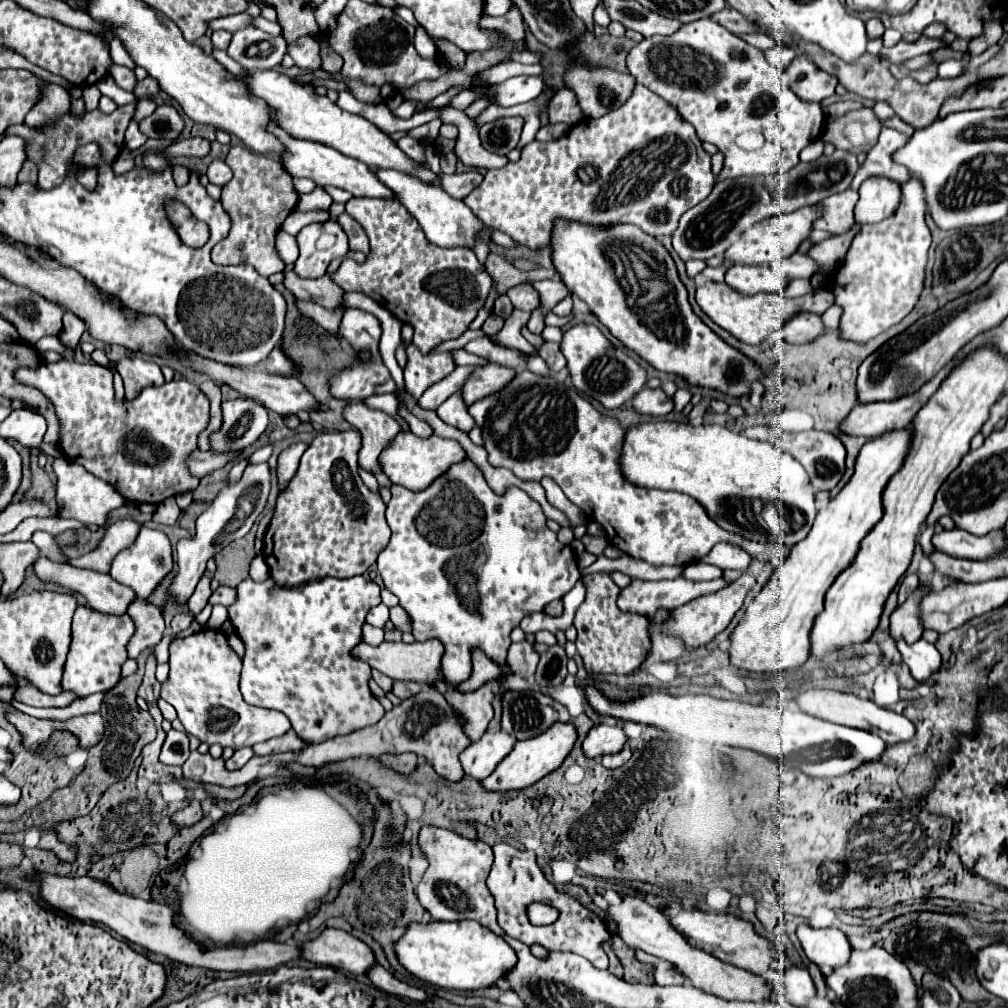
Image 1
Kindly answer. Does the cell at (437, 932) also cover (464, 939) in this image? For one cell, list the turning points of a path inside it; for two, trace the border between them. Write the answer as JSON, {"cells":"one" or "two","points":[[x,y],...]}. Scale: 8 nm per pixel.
{"cells":"one","points":[[451,939]]}

